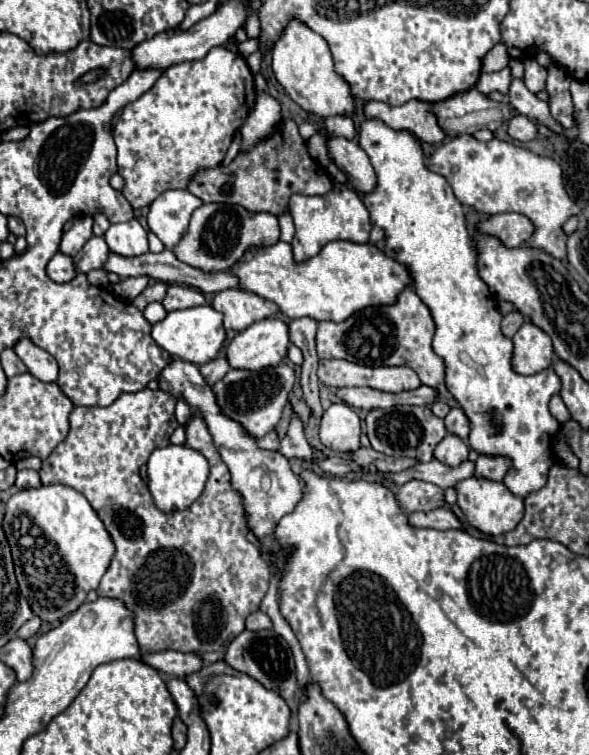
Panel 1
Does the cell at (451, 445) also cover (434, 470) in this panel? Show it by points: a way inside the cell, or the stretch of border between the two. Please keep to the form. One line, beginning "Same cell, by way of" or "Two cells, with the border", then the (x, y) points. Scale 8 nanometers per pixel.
Two cells, with the border (434, 458), (437, 461), (441, 461), (441, 463), (449, 465), (449, 467), (458, 467), (463, 461), (468, 459)

